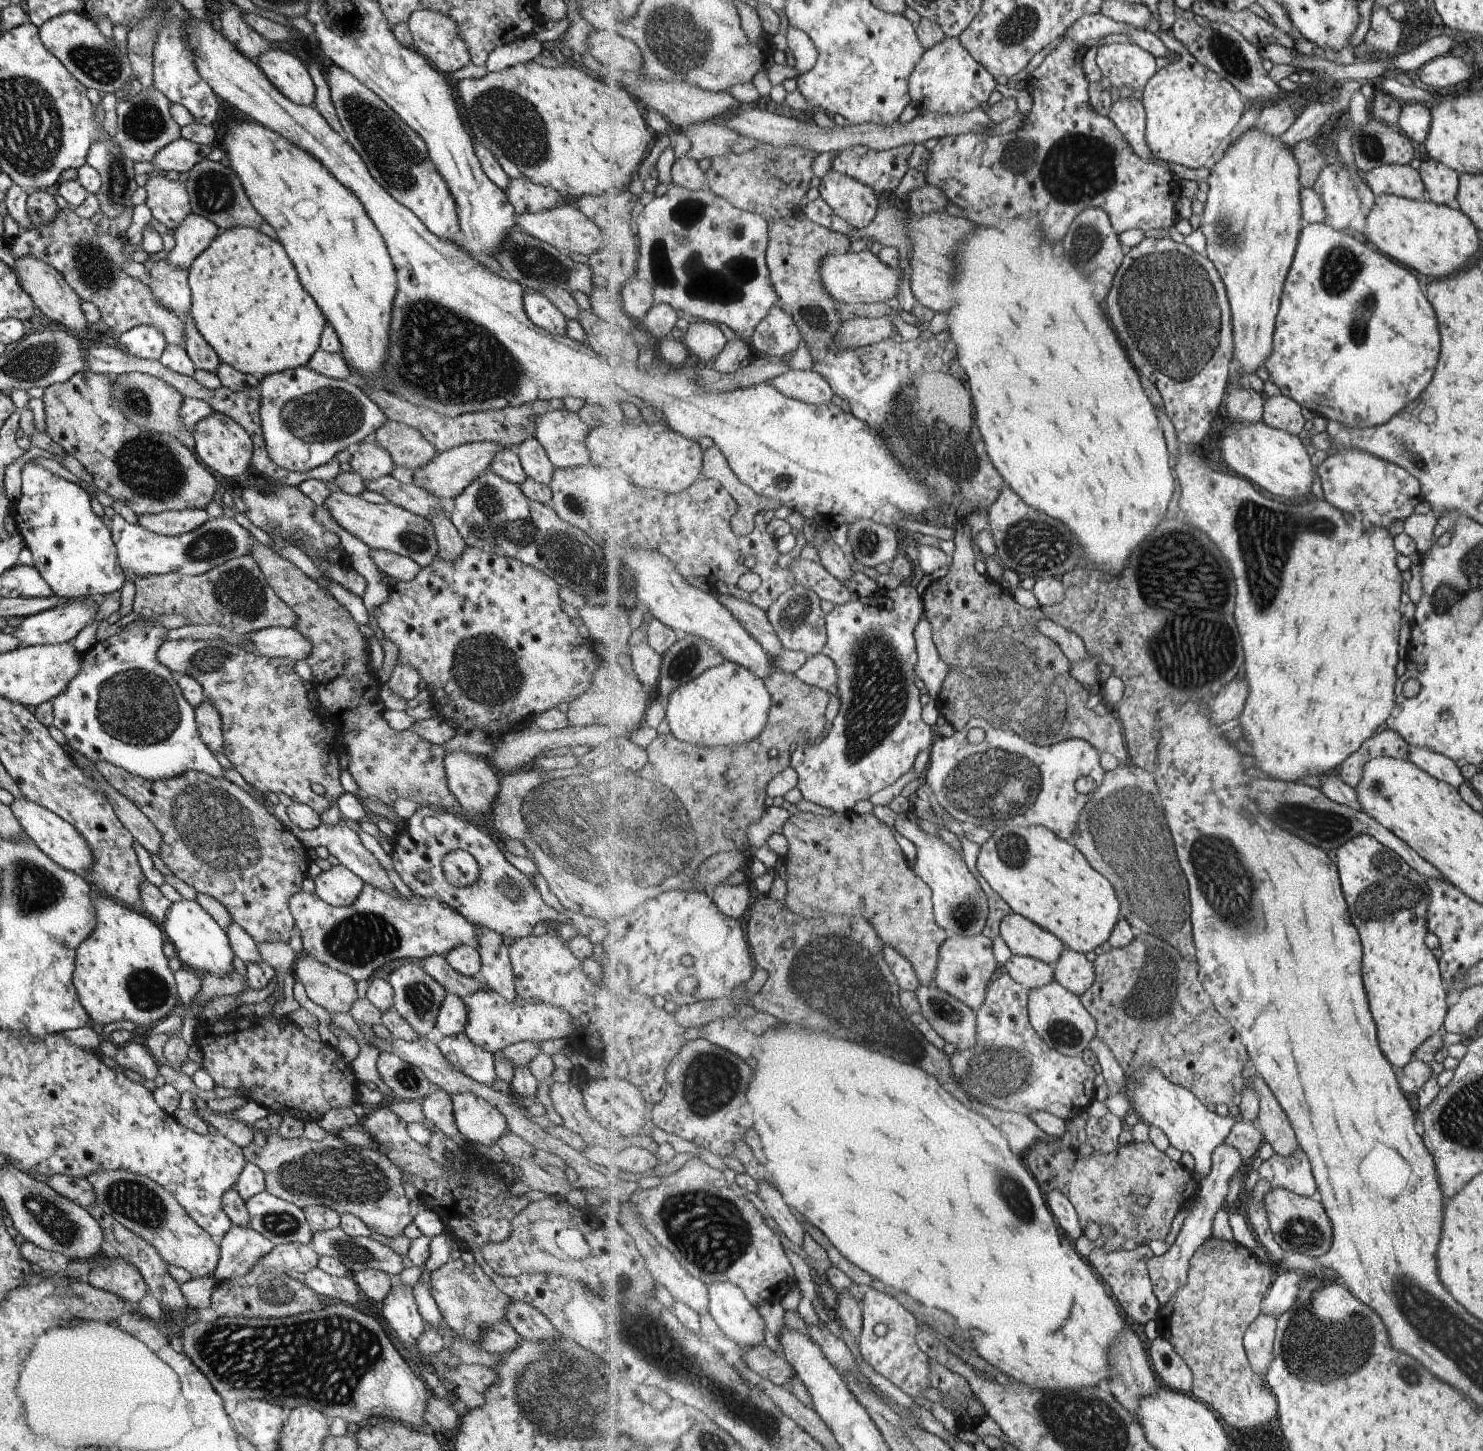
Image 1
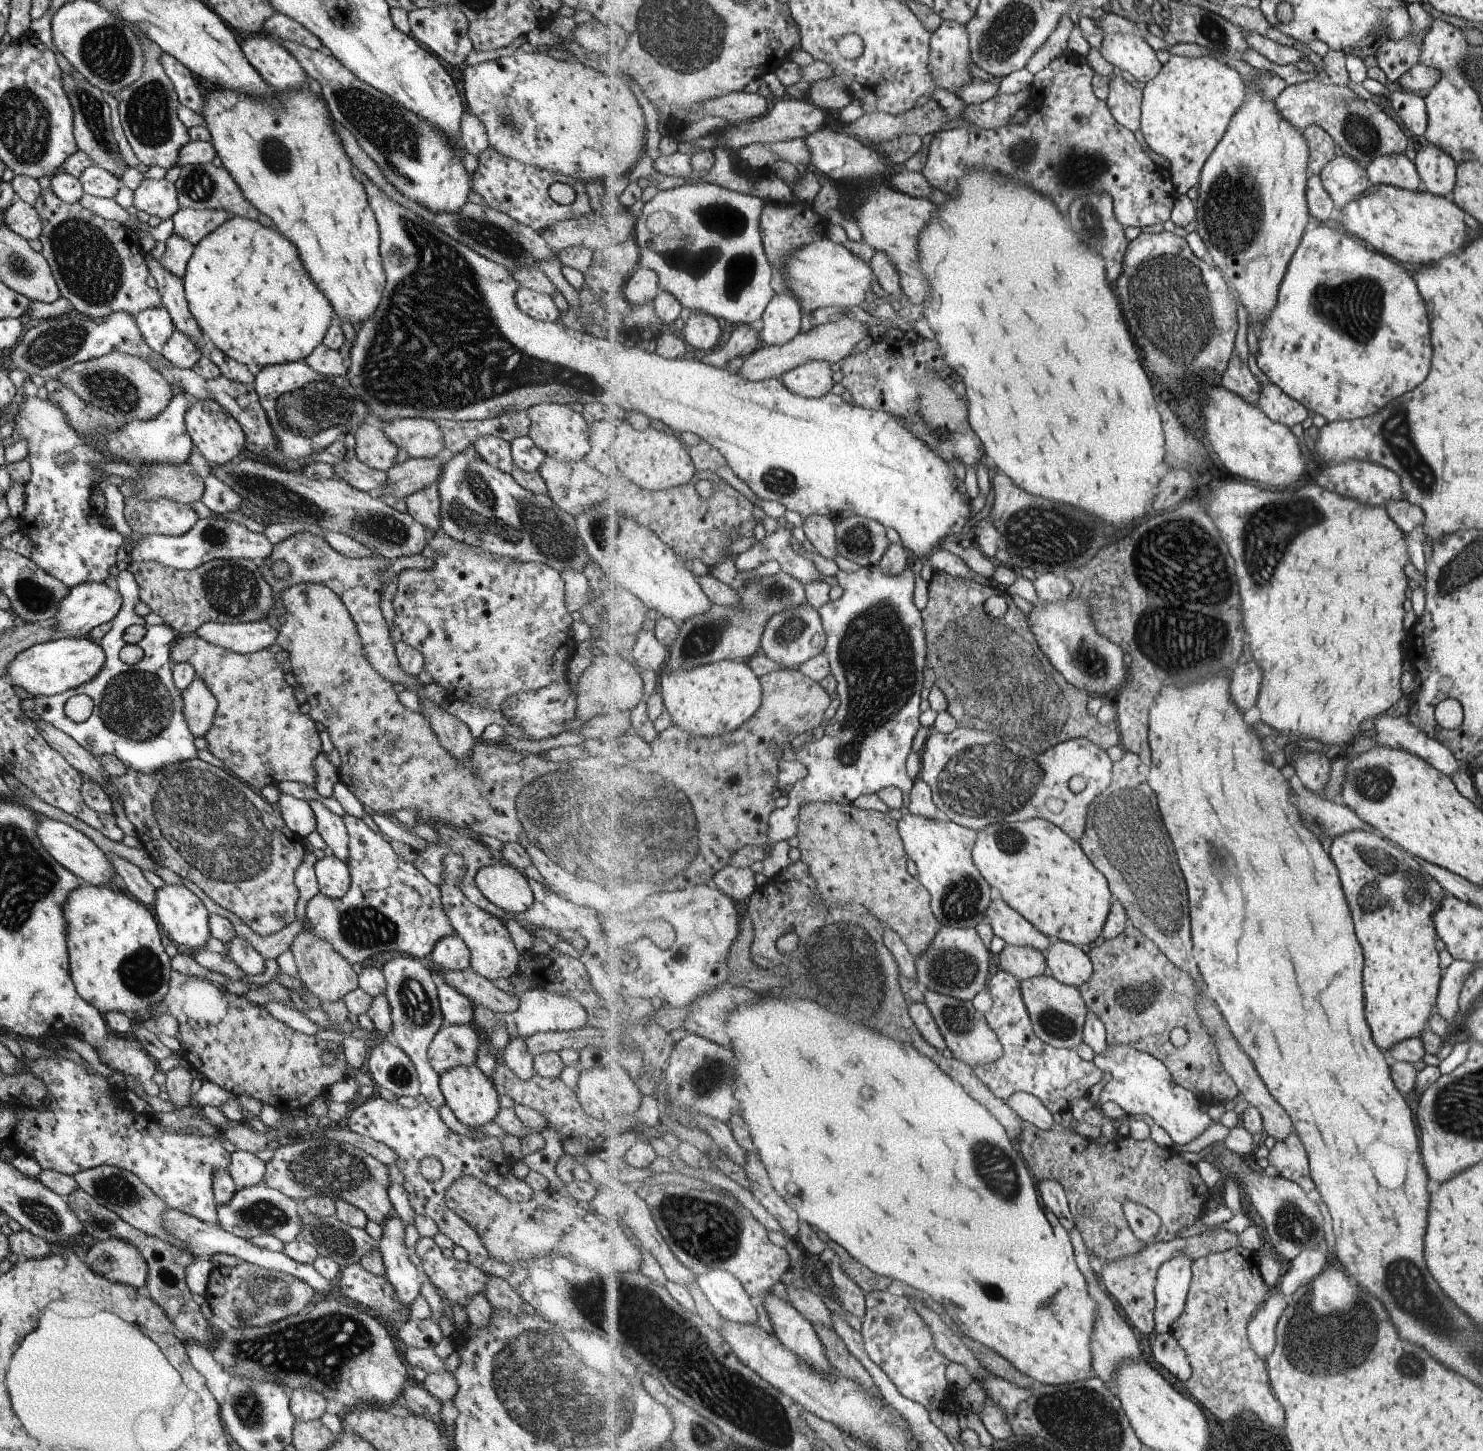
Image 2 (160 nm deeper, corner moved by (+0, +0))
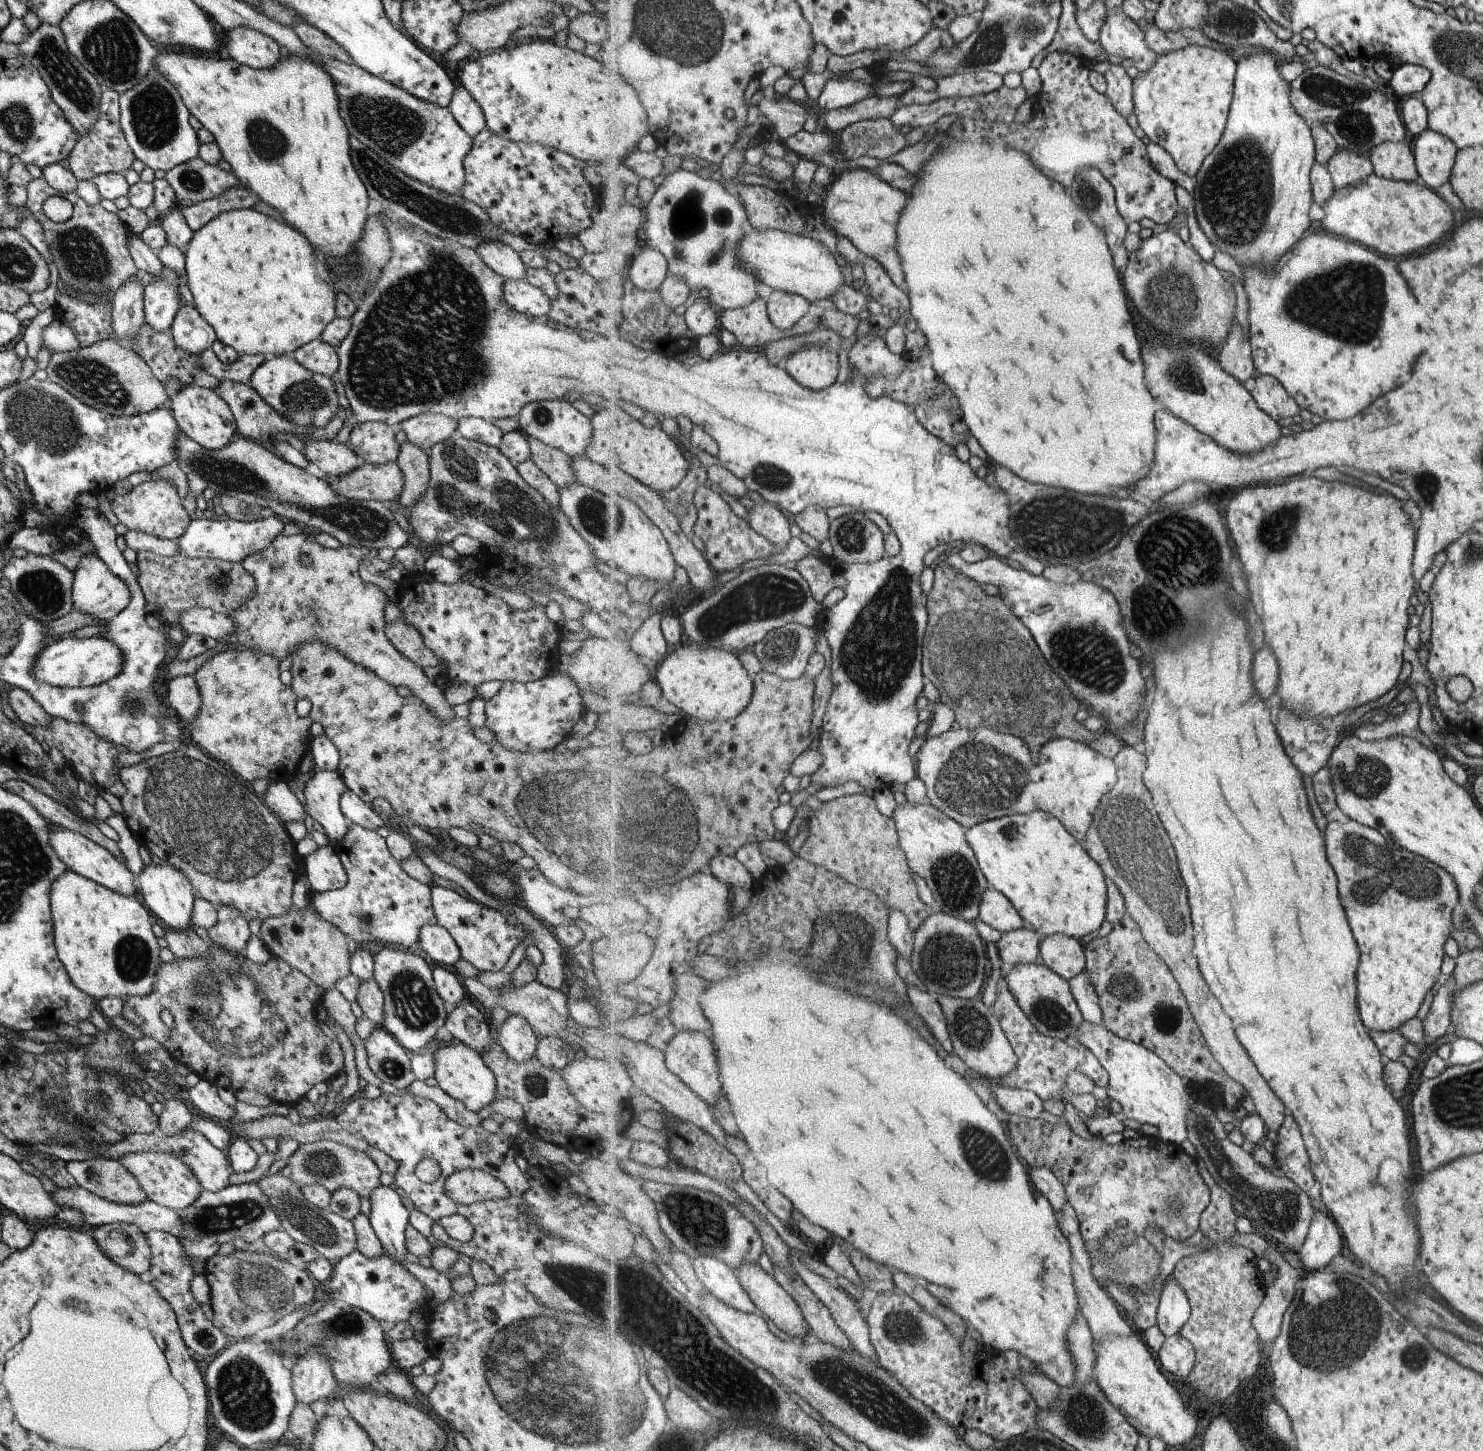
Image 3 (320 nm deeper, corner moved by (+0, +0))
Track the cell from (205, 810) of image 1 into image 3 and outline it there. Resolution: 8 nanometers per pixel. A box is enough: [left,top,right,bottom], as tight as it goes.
[118,744,297,923]

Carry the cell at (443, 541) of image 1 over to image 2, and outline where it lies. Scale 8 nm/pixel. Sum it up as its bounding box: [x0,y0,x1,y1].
[404,484,441,534]

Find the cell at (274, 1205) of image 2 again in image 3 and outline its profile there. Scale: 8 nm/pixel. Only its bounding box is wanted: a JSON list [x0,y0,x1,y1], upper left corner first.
[176,1182,279,1275]

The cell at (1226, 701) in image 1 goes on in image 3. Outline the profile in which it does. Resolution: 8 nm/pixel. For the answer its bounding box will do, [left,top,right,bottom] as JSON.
[1254,646,1280,698]

